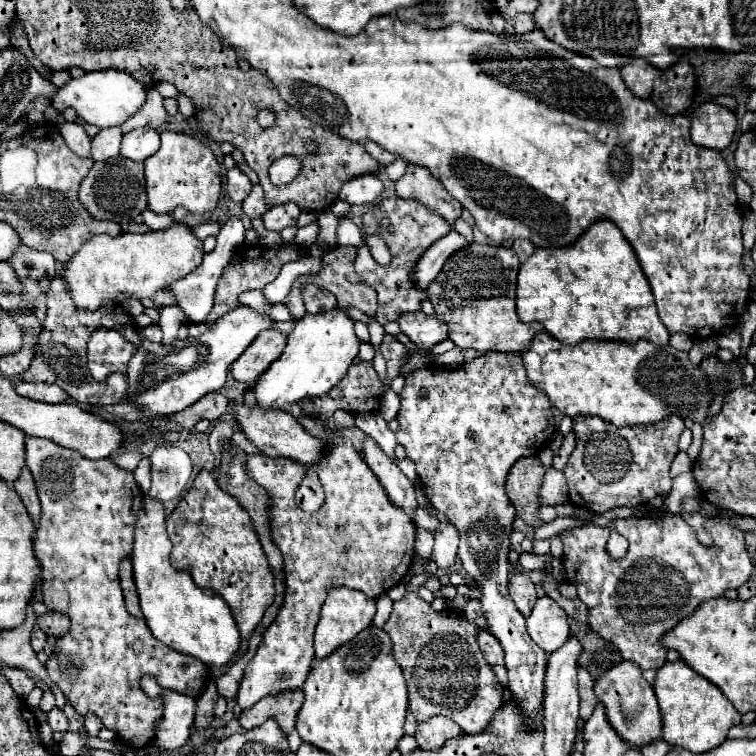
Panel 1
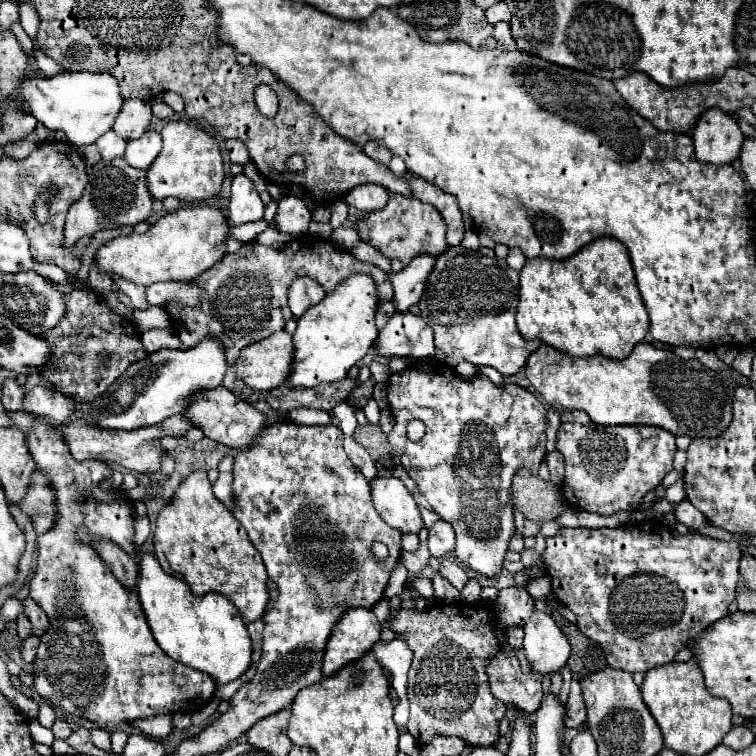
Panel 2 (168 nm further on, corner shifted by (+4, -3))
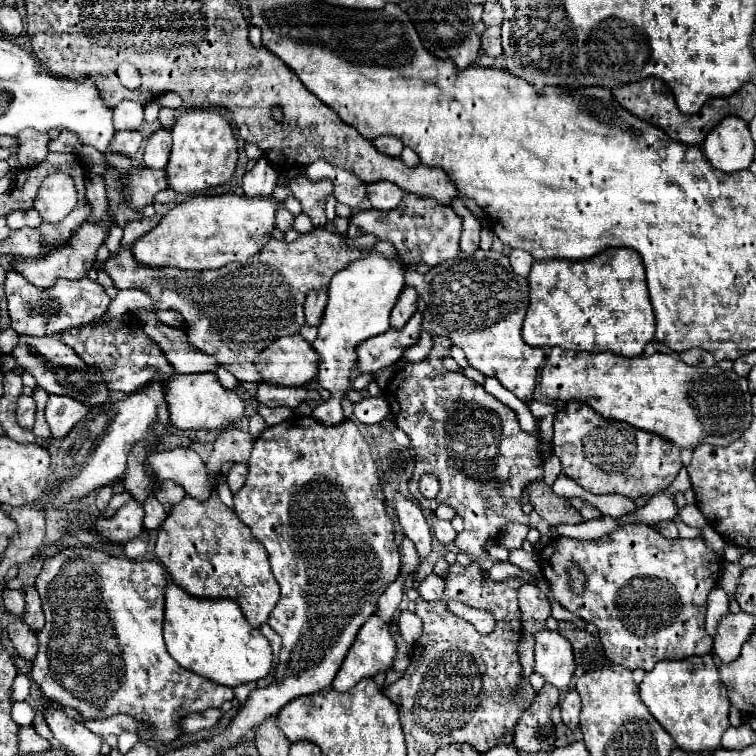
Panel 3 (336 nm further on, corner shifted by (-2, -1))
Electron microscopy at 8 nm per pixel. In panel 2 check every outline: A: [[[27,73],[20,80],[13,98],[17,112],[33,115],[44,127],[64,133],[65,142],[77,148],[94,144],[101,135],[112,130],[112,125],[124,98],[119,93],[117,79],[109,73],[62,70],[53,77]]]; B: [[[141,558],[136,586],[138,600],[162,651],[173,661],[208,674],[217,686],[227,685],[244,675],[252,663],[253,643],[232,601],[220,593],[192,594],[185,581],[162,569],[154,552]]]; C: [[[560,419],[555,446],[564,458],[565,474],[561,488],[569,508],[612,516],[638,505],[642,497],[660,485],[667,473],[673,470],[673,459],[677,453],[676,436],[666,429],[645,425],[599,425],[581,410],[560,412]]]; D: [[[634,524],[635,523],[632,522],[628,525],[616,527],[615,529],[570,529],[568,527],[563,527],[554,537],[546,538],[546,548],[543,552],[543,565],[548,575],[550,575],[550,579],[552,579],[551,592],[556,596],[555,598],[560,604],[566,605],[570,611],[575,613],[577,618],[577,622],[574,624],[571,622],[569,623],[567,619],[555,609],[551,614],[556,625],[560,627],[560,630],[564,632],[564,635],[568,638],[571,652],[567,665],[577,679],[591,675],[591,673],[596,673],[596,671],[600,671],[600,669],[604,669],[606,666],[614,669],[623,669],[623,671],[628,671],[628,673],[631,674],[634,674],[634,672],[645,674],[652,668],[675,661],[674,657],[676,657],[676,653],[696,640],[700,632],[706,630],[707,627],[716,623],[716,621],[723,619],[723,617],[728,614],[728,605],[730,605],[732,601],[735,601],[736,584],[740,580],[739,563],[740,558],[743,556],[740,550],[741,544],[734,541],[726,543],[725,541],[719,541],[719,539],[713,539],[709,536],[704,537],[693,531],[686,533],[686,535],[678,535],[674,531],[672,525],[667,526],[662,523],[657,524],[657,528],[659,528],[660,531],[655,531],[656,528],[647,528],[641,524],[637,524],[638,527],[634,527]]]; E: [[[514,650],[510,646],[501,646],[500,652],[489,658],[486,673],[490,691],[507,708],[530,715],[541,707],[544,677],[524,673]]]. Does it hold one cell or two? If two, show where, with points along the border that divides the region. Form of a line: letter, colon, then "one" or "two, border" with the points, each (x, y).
A: one
B: one
C: one
D: two, border (575, 623), (582, 632), (600, 647), (607, 665)
E: one

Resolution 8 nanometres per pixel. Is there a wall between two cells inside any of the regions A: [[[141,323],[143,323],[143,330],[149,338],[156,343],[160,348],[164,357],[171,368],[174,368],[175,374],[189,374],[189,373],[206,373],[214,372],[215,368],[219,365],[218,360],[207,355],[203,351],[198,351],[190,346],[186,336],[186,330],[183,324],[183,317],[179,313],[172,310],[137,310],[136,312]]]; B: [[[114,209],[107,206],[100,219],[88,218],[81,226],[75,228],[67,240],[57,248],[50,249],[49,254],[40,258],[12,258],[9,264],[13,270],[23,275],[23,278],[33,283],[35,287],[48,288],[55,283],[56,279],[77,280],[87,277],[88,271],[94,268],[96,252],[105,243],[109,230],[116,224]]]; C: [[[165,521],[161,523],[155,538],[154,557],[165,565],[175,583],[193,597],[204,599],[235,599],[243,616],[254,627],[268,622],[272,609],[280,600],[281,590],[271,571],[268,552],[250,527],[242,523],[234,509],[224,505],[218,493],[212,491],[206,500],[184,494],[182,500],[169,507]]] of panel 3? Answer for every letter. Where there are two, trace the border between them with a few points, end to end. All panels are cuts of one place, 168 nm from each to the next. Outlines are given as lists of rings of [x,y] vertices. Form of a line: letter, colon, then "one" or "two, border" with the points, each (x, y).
A: two, border (155, 310), (155, 315), (164, 324), (183, 327)
B: one
C: one

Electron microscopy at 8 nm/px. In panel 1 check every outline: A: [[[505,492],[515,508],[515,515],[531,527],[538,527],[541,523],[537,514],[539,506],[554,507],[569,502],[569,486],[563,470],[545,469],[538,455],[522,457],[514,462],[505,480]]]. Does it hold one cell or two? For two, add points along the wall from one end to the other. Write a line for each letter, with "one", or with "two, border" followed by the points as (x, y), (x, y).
A: two, border (545, 469), (538, 490), (539, 502), (541, 504)

